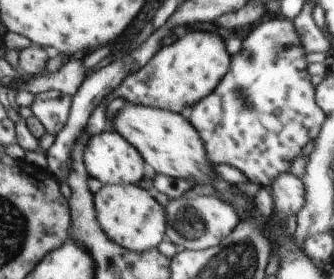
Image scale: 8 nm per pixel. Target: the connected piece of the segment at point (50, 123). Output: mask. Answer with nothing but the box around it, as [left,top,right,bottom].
[30,90,72,136]

